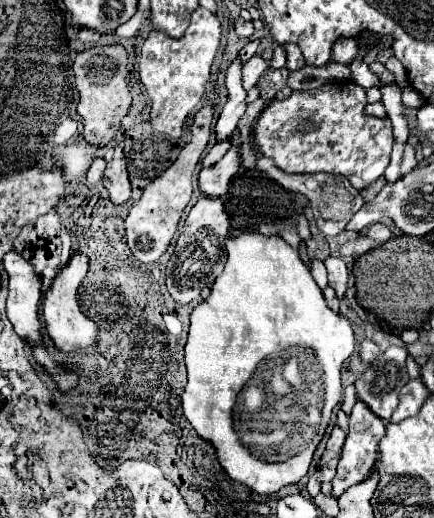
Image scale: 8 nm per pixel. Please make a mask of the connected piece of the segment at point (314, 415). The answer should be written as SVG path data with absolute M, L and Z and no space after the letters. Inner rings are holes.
M241 233L239 237L227 239L225 249L227 263L223 273L215 279L211 295L191 313L189 339L185 343L187 385L183 391L185 397L181 397L181 407L197 435L215 447L217 461L233 481L247 485L259 495L273 495L285 485L299 483L307 475L313 453L329 425L331 411L341 401L341 367L355 349L355 337L351 323L329 309L321 289L299 259L299 253L281 237ZM265 359L301 359L297 381L291 383L291 391L285 393L281 401L285 403L285 419L273 417L273 425L263 425L259 427L261 431L257 431L257 425L253 425L253 431L251 427L239 431L233 423L237 395L255 373L257 365Z

